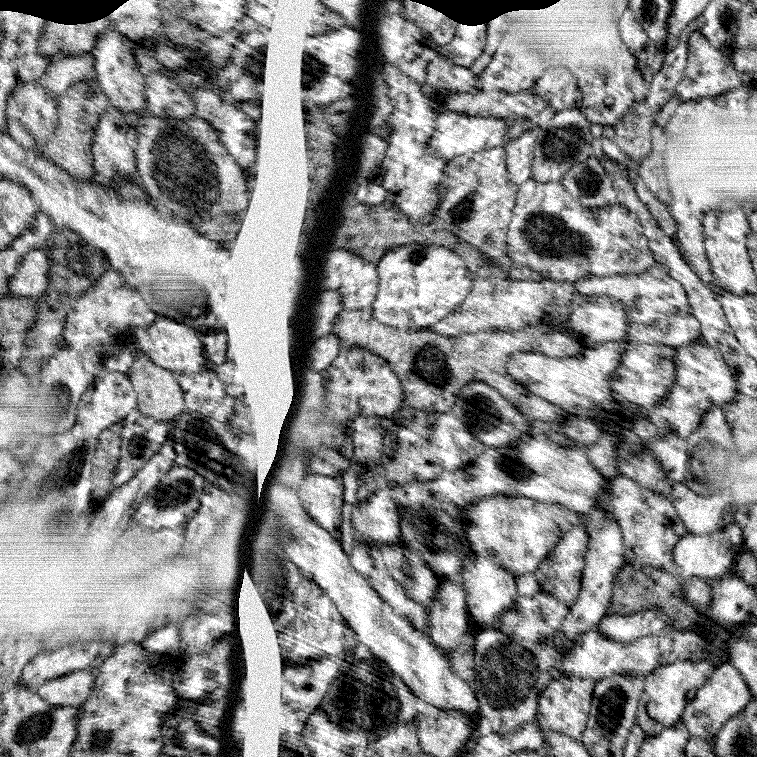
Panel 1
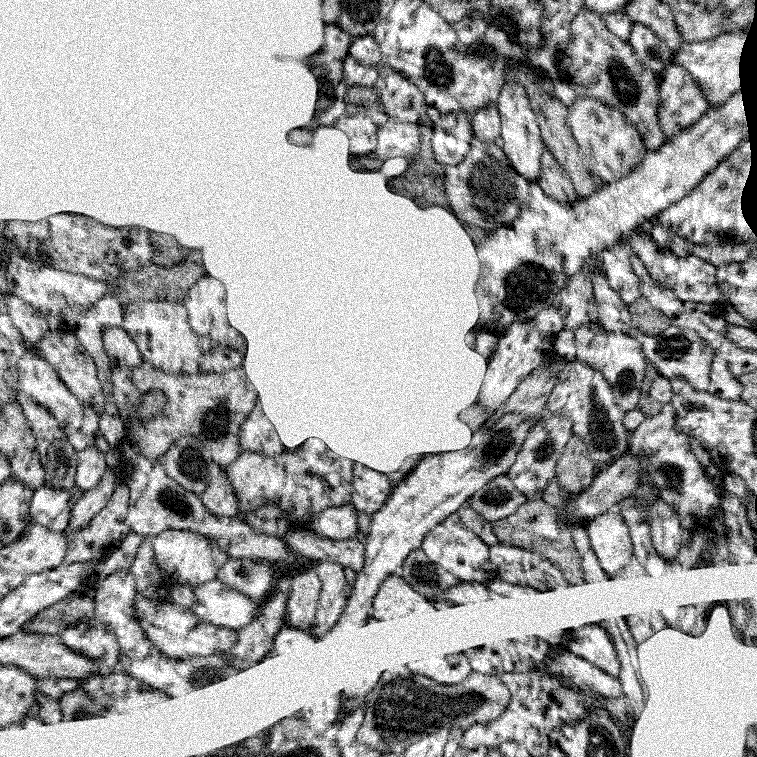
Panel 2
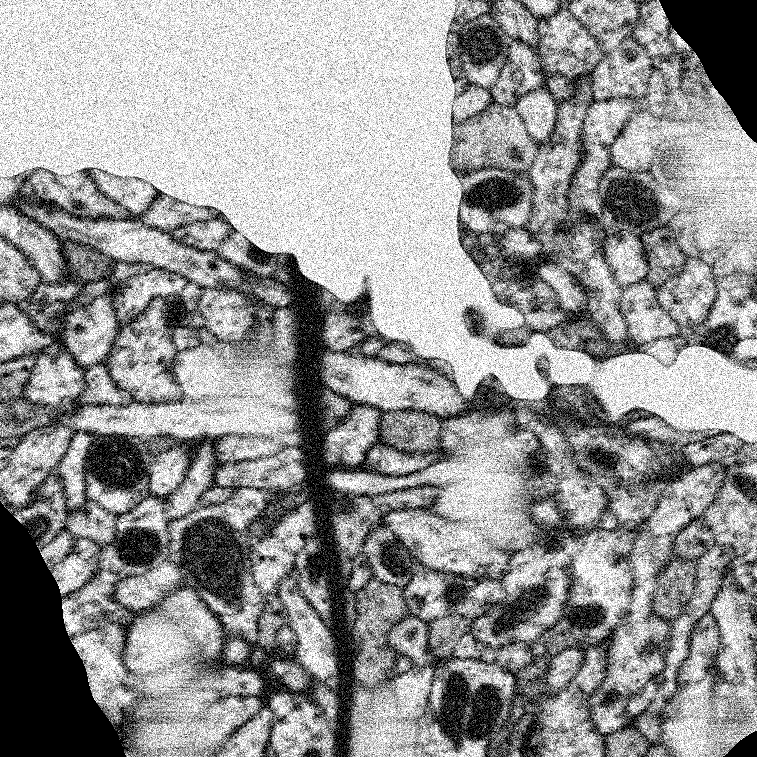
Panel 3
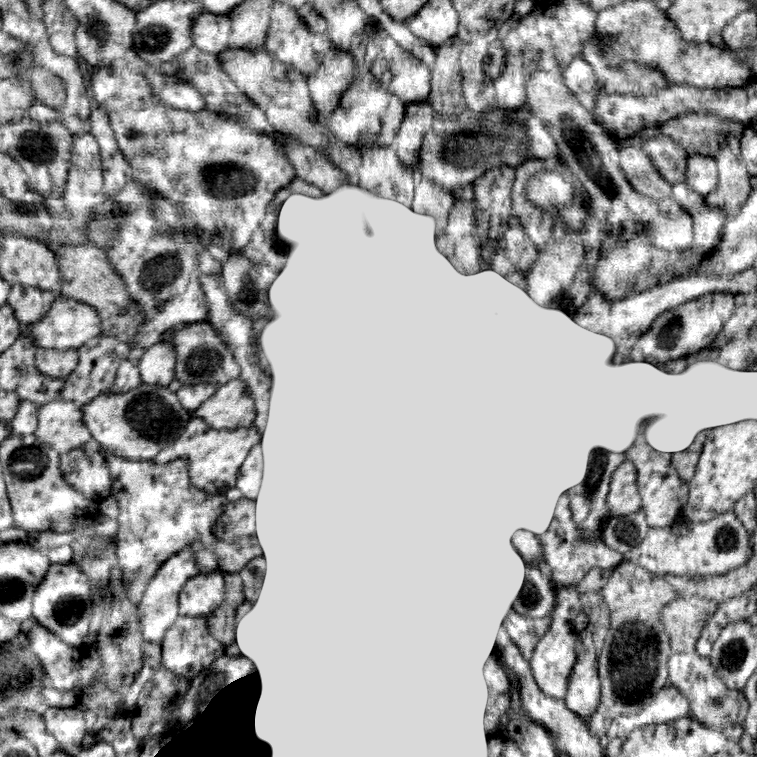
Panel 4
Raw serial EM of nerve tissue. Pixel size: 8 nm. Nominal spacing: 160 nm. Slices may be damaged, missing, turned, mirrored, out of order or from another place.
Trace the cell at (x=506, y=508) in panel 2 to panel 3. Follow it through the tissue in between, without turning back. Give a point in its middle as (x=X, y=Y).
(x=390, y=563)

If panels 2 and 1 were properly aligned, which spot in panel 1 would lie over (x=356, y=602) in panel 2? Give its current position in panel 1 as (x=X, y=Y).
(x=352, y=597)

